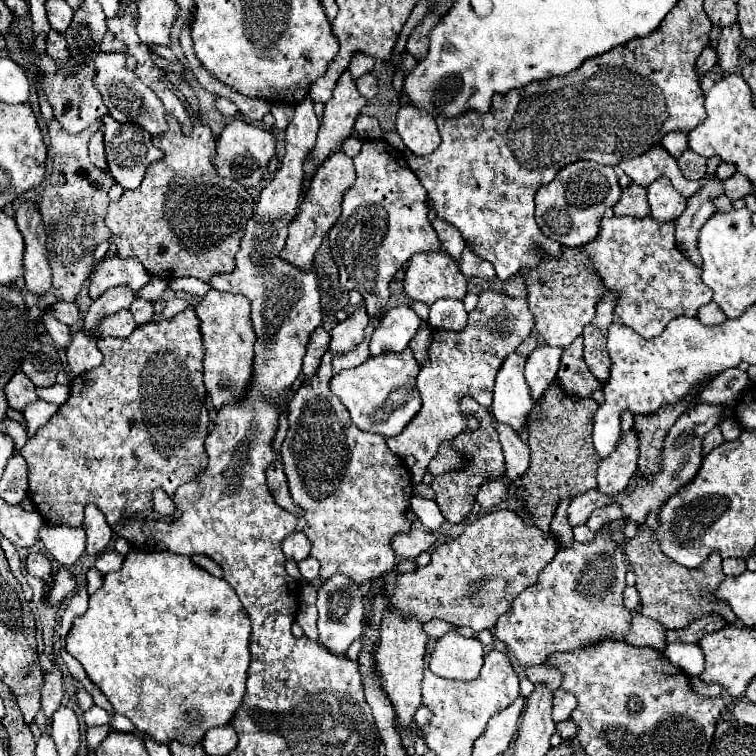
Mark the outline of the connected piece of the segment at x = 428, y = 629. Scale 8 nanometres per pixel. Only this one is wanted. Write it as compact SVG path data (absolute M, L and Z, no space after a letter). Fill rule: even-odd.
M433 619L433 621L427 621L423 623L423 631L433 637L433 639L439 639L439 635L445 635L449 631L455 631L456 627L450 623L445 623L441 619Z

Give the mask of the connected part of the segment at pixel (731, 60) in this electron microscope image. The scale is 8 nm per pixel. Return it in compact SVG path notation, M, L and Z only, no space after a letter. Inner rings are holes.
M733 23L729 27L721 29L721 37L717 43L717 55L719 55L719 69L725 73L733 73L733 69L739 63L739 41L741 41L741 29L739 23Z

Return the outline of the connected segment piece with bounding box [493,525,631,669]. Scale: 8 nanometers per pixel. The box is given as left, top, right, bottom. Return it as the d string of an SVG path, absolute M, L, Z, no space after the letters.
M603 525L599 531L595 531L595 539L591 543L573 543L569 547L563 547L557 551L551 563L545 565L545 569L539 573L535 585L527 587L515 601L511 603L509 611L499 617L495 625L495 637L501 639L507 647L511 647L521 661L521 665L527 669L529 665L543 663L551 653L557 651L575 651L581 645L597 643L603 635L627 635L627 627L631 621L631 613L623 605L623 589L625 589L625 555L621 545L617 545L611 539L611 531Z

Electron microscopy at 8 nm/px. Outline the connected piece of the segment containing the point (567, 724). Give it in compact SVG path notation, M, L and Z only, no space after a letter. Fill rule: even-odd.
M571 719L561 721L561 723L557 723L557 733L559 733L563 739L573 739L573 737L577 735L577 725L571 723Z

